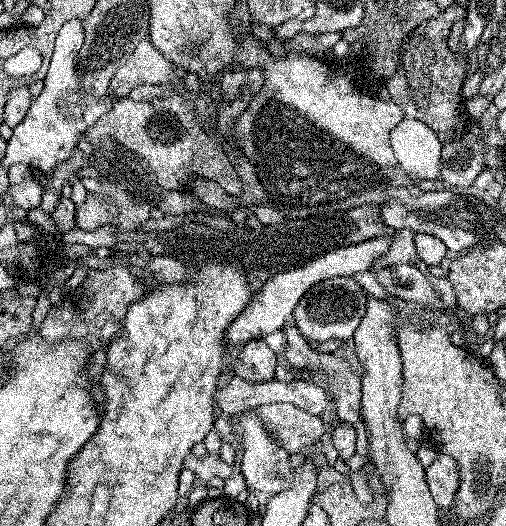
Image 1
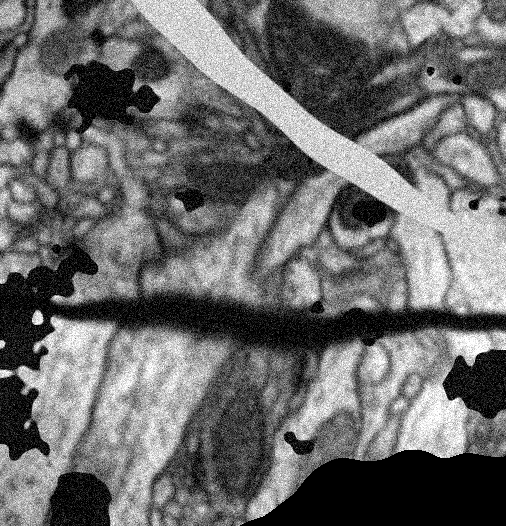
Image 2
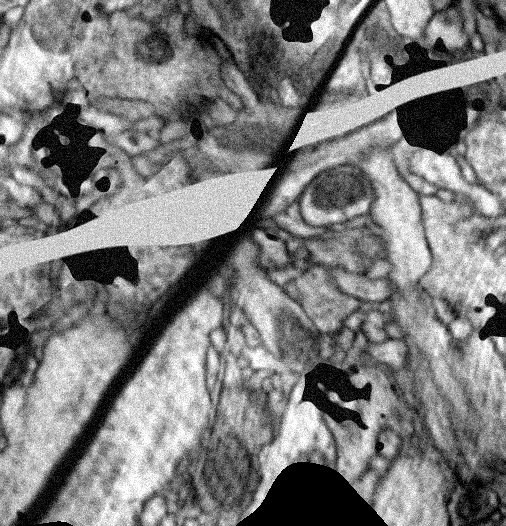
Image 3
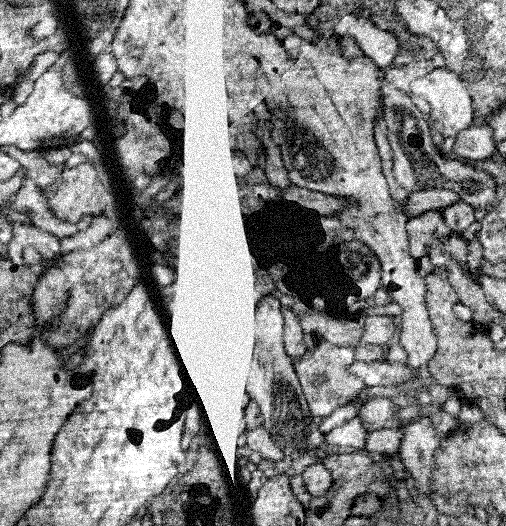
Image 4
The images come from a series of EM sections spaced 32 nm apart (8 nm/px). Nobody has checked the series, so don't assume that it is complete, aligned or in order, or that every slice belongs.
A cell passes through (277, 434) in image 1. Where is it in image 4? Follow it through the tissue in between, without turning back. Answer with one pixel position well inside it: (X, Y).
(325, 372)

